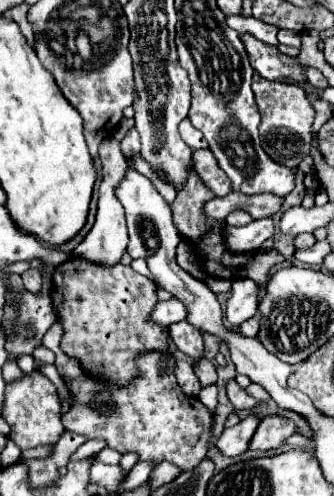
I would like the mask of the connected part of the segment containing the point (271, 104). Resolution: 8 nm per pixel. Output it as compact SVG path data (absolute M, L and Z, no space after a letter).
M254 74L252 90L256 98L256 106L260 110L260 140L264 152L278 164L288 168L298 168L298 164L310 154L310 142L312 142L312 122L314 122L314 108L300 92L300 88L292 84L272 84L270 80L264 80L260 74Z

